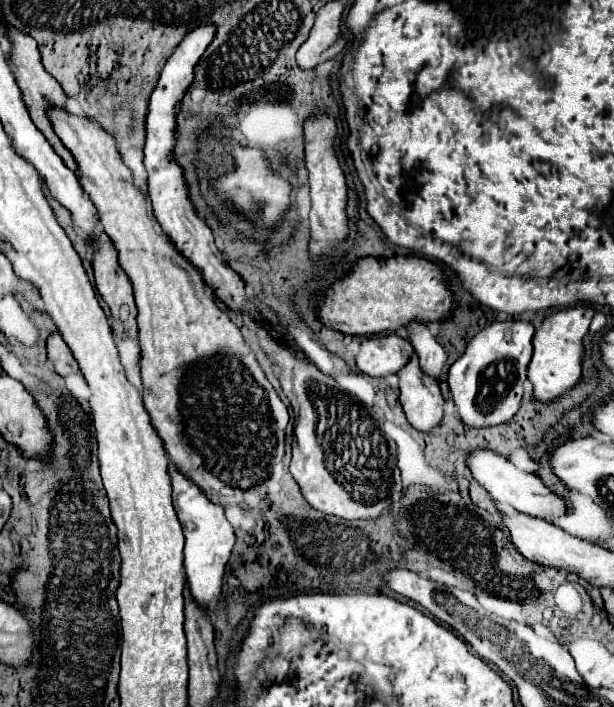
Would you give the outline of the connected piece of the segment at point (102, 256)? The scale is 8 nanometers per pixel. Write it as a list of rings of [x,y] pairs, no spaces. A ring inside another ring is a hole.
[[[99,234],[95,242],[97,244],[93,244],[93,260],[91,260],[93,272],[95,272],[95,286],[97,286],[97,292],[103,296],[103,300],[109,304],[109,308],[113,312],[111,328],[121,338],[137,338],[137,324],[135,324],[137,308],[135,308],[135,300],[133,300],[131,280],[117,262],[117,250],[115,250],[111,238],[107,234]]]

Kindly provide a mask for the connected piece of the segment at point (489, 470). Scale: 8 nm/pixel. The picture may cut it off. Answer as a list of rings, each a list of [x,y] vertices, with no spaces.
[[[475,450],[475,452],[469,454],[467,464],[471,468],[473,478],[501,506],[507,506],[509,504],[513,510],[517,510],[521,514],[529,514],[529,516],[535,516],[535,518],[541,518],[541,520],[547,520],[547,522],[551,522],[553,518],[559,518],[559,516],[567,514],[567,504],[565,504],[565,500],[559,494],[551,492],[537,474],[529,474],[529,472],[519,470],[507,458],[491,452],[491,450]]]

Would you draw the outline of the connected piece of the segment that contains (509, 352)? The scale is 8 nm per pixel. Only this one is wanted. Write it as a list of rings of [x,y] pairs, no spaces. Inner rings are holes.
[[[495,322],[489,328],[483,328],[467,344],[465,354],[449,368],[451,400],[467,426],[491,428],[509,422],[515,416],[527,380],[533,332],[535,328],[529,322]]]

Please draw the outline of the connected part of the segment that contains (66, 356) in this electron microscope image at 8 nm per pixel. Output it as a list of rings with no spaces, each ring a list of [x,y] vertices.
[[[51,334],[47,338],[47,358],[59,376],[79,374],[79,366],[75,362],[69,346],[63,342],[61,334]]]

